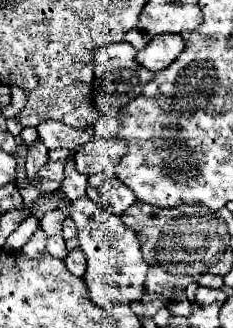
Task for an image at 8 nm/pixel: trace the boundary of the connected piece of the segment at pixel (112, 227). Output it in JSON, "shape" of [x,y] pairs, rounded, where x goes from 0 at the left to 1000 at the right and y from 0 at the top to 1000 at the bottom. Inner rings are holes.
{"shape":[[[219,585],[210,598],[227,598],[236,634],[262,640],[288,665],[305,665],[330,689],[339,756],[356,762],[365,793],[373,793],[373,829],[356,854],[373,866],[373,896],[391,921],[408,921],[442,945],[468,945],[485,933],[597,927],[605,896],[622,890],[614,866],[631,848],[639,805],[614,787],[605,738],[588,713],[562,695],[545,695],[511,659],[459,652],[442,634],[399,622],[382,604],[305,616],[262,585]],[[373,768],[391,768],[382,787],[373,787]]]}

